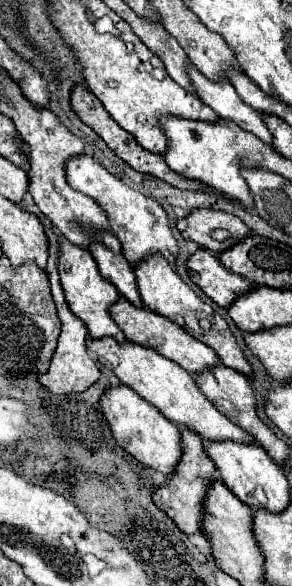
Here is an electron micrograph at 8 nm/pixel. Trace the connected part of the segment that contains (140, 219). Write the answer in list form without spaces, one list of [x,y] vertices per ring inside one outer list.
[[[86,154],[68,160],[66,176],[68,176],[68,184],[74,190],[94,198],[104,208],[104,212],[108,214],[110,226],[112,226],[112,234],[120,240],[122,252],[132,266],[136,266],[138,262],[142,262],[154,254],[170,252],[170,256],[174,256],[174,258],[178,256],[180,250],[178,250],[176,238],[172,234],[168,216],[156,200],[128,188],[122,180],[112,176],[104,166],[100,166],[92,156],[86,156]]]

